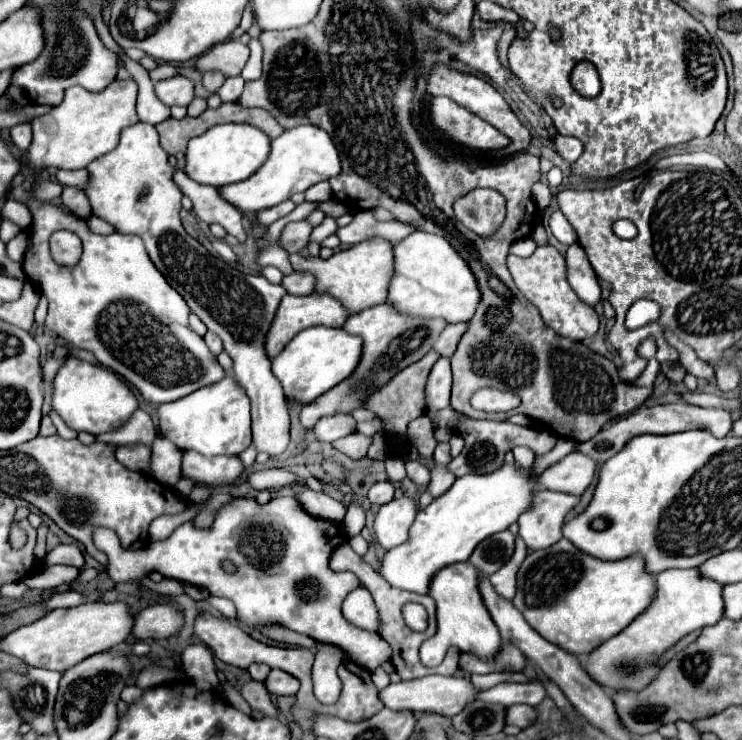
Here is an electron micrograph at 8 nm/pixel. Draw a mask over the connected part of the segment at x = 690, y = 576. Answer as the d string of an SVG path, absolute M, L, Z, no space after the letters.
M668 569L656 575L656 593L648 609L636 617L624 631L610 637L588 653L584 669L588 675L608 689L644 689L662 669L660 657L688 633L714 625L724 611L722 585L700 575L698 569Z

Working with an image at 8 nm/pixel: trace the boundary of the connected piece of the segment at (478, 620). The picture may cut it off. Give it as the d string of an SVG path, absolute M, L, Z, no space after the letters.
M454 563L436 573L430 585L430 597L438 607L438 631L432 639L426 639L420 647L420 661L426 667L440 665L448 651L448 647L458 647L462 653L472 653L480 659L494 659L504 641L500 639L498 627L494 625L488 609L484 607L478 593L478 575L480 571L466 563Z

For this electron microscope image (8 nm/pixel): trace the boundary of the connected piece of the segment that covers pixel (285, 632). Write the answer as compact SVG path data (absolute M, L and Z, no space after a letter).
M264 627L262 633L274 641L280 641L280 643L288 643L288 645L298 645L298 647L308 647L312 649L314 647L314 639L312 637L306 637L306 635L300 635L300 633L294 633L290 629L284 629L284 627Z

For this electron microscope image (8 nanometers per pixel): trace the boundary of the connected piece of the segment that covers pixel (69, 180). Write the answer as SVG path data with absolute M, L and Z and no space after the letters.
M78 169L78 171L58 171L56 173L56 179L62 183L62 185L74 185L78 189L86 189L88 185L88 171L86 169Z

